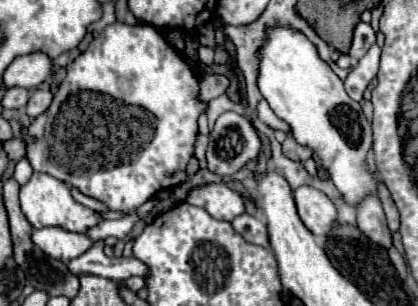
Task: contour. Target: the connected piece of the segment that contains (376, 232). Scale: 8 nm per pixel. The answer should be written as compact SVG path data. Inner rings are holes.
M366 195L358 205L356 205L356 213L358 213L358 229L364 231L364 235L382 245L382 247L390 247L392 243L392 235L386 227L386 219L384 219L384 211L380 205L380 199L376 195Z

